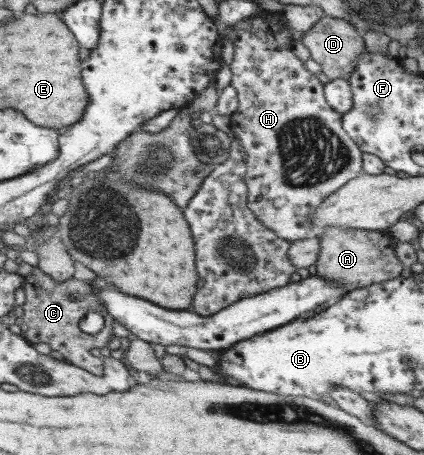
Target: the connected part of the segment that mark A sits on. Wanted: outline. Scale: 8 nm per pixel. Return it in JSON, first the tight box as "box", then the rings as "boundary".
{"box":[315,226,404,290],"boundary":[[[326,226],[326,231],[319,237],[321,250],[319,252],[315,272],[317,276],[323,276],[325,280],[340,282],[346,290],[355,290],[372,284],[382,283],[400,276],[404,271],[404,265],[395,256],[393,247],[395,243],[390,231],[381,230],[355,230],[354,228],[341,228],[340,226]]]}

